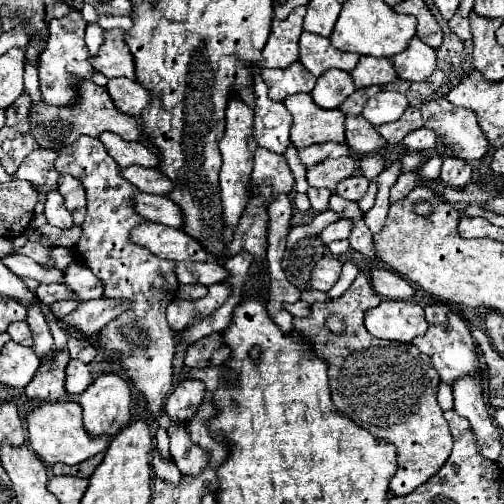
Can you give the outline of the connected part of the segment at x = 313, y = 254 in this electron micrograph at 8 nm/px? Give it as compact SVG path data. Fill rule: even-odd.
M306 236L284 252L282 270L300 292L310 290L310 272L324 254L326 244L320 240L320 236Z

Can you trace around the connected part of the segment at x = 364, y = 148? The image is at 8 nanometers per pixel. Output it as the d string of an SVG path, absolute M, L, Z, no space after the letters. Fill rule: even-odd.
M346 114L344 126L346 126L346 144L350 146L352 152L356 152L360 156L378 152L382 146L386 146L386 140L362 116Z

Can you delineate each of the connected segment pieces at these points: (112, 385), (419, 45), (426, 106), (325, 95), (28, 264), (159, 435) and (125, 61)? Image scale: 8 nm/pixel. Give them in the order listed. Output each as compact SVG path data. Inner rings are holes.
M104 374L80 396L84 428L90 436L114 438L130 424L130 386L118 374Z
M414 36L404 52L392 58L394 70L400 78L410 82L424 82L436 70L436 52Z
M446 98L424 102L420 106L420 110L422 110L424 126L436 132L436 152L442 158L456 156L456 158L462 158L462 160L480 160L488 152L488 148L490 148L488 140L486 140L484 132L480 130L476 114L472 110L452 106Z
M332 68L318 78L312 90L312 100L322 108L338 108L354 90L356 86L352 82L352 76L344 70Z
M10 254L10 256L4 256L2 262L6 262L8 270L12 270L16 276L20 278L34 278L38 282L46 282L46 284L52 284L52 282L62 282L62 270L58 268L42 268L40 264L36 264L32 258L28 256L22 256L22 254Z
M164 428L156 430L156 446L158 446L160 454L170 460L170 456L168 456L168 432Z
M106 30L104 44L100 46L98 54L90 58L90 64L106 78L134 78L134 58L124 42L124 30Z

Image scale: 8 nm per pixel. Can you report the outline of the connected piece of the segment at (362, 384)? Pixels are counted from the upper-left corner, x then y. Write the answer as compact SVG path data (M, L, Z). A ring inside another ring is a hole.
M360 272L340 298L326 304L314 304L308 318L294 318L294 328L310 342L312 350L328 362L336 408L350 416L358 426L374 432L376 438L396 446L398 468L390 480L390 492L394 496L406 496L444 466L452 452L452 436L448 422L442 416L442 408L436 402L440 376L432 368L430 358L412 344L378 340L364 328L364 310L370 310L380 302L382 298L370 286L366 272ZM332 314L340 314L348 324L342 336L332 334L324 326L324 320Z

